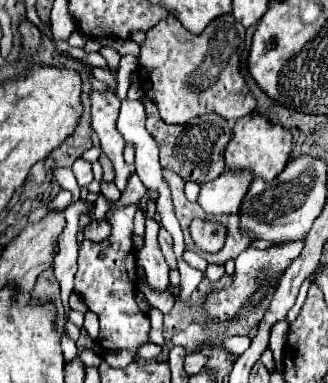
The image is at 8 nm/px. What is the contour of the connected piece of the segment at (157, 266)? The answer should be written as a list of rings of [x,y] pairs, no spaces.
[[[147,218],[145,246],[137,252],[137,262],[145,270],[149,288],[157,290],[157,292],[165,292],[169,286],[169,266],[167,266],[167,262],[159,250],[157,232],[159,232],[159,224],[155,220]]]

